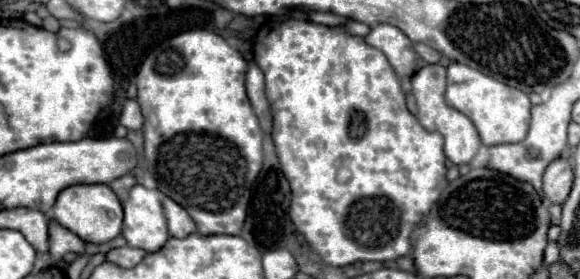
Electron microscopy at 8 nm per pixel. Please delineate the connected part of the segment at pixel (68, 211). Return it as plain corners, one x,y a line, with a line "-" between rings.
74,184
64,188
54,204
54,218
58,224
80,236
84,242
110,242
122,230
122,204
108,184

